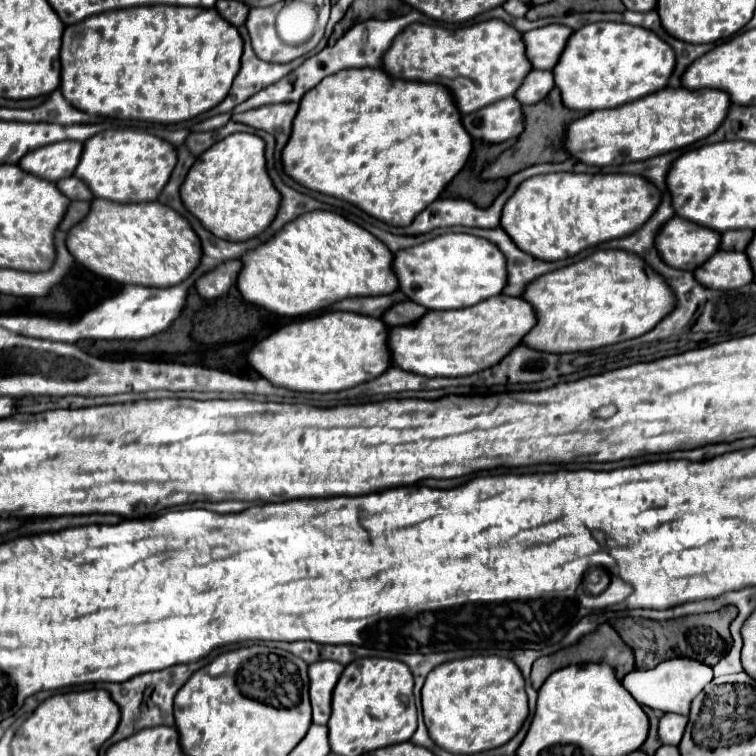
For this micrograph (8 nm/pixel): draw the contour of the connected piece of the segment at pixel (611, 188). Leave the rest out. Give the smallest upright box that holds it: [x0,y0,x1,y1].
[499,174,661,262]

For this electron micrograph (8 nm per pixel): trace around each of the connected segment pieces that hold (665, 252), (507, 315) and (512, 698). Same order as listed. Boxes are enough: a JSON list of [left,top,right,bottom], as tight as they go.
[[655,216,717,270],[389,294,535,378],[421,656,529,754]]

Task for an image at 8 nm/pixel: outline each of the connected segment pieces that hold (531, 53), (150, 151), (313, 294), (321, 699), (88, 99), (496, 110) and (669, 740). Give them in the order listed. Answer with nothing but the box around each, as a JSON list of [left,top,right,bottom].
[[523,24,573,70],[75,130,177,202],[237,210,397,316],[309,660,343,724],[61,6,243,124],[463,96,523,142],[659,714,687,746]]

